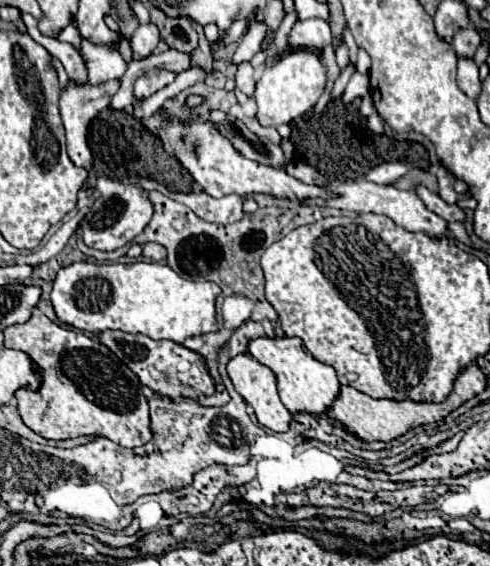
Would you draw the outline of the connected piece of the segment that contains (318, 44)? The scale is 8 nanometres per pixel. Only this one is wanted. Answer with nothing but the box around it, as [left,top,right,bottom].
[289,20,333,48]

